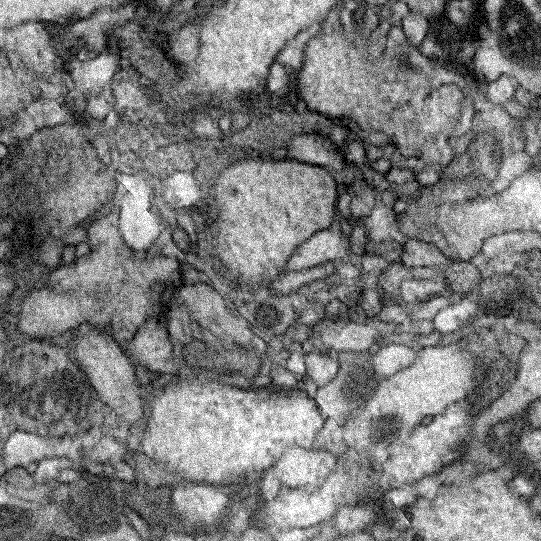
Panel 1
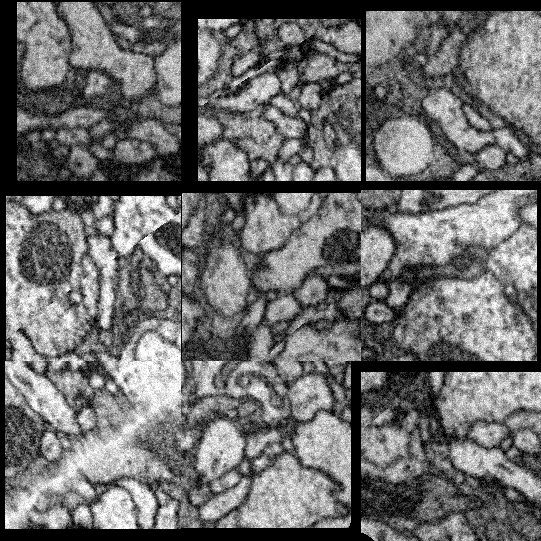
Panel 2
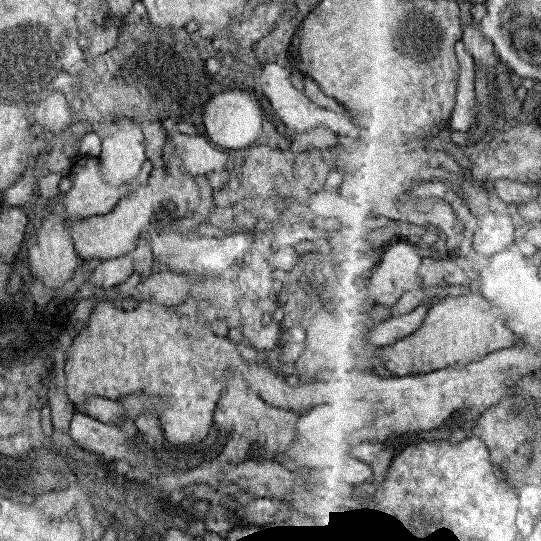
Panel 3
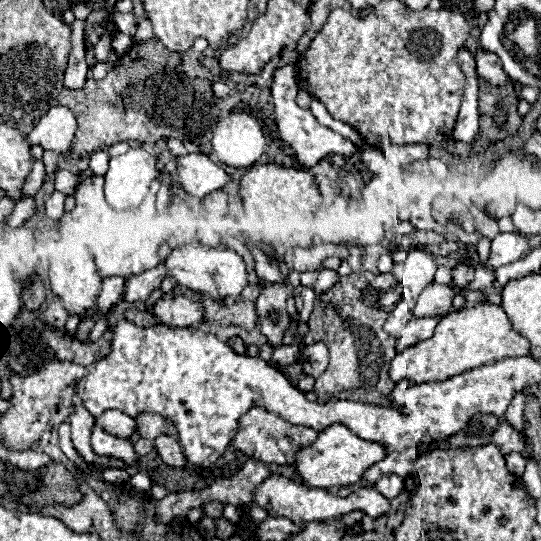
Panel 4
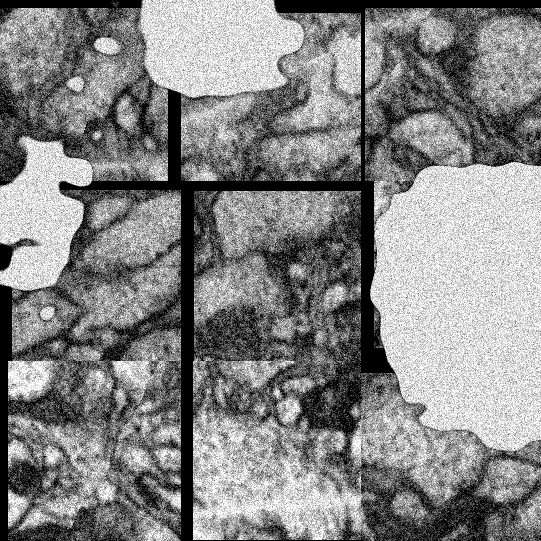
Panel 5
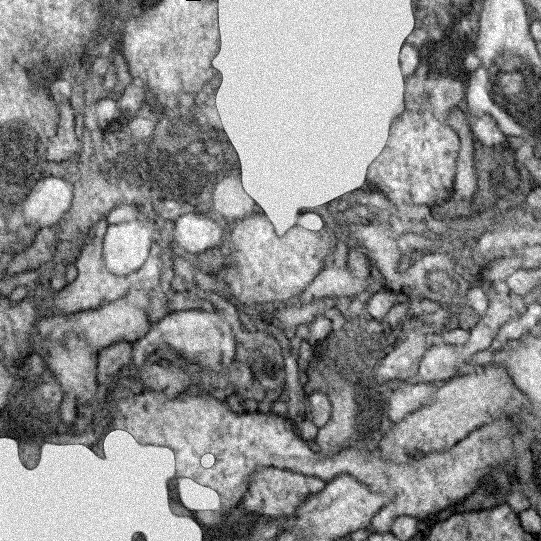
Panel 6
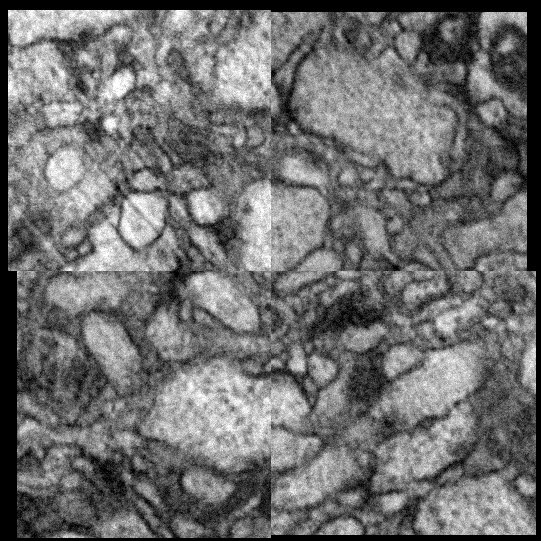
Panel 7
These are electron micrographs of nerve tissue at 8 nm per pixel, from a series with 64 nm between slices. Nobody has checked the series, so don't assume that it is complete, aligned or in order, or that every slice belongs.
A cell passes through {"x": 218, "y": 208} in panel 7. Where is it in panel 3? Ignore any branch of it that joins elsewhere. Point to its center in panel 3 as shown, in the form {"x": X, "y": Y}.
{"x": 200, "y": 158}

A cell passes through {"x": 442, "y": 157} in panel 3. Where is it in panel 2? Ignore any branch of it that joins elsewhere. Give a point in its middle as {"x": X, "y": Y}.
{"x": 289, "y": 367}

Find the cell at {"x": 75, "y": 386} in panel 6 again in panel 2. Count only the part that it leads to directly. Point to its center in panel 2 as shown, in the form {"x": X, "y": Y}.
{"x": 227, "y": 282}

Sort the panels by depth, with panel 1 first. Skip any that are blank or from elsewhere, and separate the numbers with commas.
1, 7, 5, 6, 4, 3, 2

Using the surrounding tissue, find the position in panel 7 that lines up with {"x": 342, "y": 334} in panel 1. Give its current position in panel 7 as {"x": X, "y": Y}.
{"x": 343, "y": 336}

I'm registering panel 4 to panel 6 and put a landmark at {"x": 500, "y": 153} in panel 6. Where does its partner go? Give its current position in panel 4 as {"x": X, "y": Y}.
{"x": 504, "y": 96}

